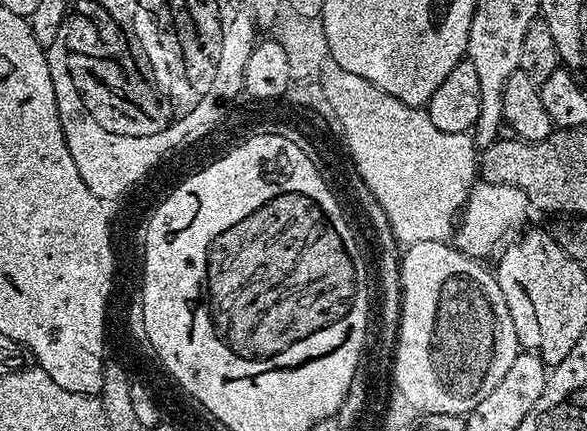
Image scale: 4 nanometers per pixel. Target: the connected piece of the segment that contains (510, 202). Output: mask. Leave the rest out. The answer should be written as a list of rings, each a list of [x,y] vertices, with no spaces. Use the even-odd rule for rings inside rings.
[[[482,179],[477,180],[468,192],[468,200],[464,202],[462,216],[455,226],[454,244],[467,257],[485,259],[484,257],[490,256],[492,252],[495,254],[501,248],[502,242],[509,236],[507,233],[511,229],[521,228],[519,225],[523,223],[527,213],[530,213],[528,200],[518,187],[495,185],[486,183]]]

